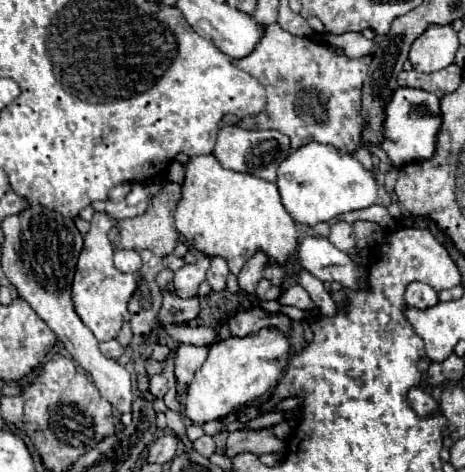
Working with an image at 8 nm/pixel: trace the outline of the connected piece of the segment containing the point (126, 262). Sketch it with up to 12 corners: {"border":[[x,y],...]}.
{"border":[[116,250],[114,266],[138,272],[142,260],[136,250]]}

